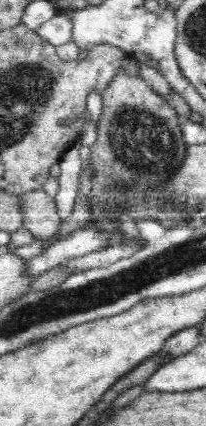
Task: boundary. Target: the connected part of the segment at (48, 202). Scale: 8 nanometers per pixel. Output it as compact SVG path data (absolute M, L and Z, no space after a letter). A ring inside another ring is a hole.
M42 189L19 195L21 195L19 201L21 201L23 228L27 228L36 239L48 240L55 236L61 224L56 197L47 195Z

